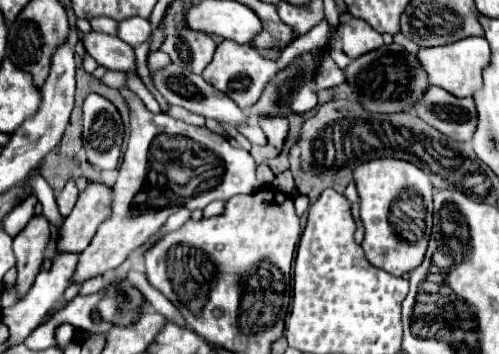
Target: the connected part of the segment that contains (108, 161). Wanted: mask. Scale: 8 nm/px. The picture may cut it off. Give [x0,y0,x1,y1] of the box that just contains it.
[83,93,123,169]

